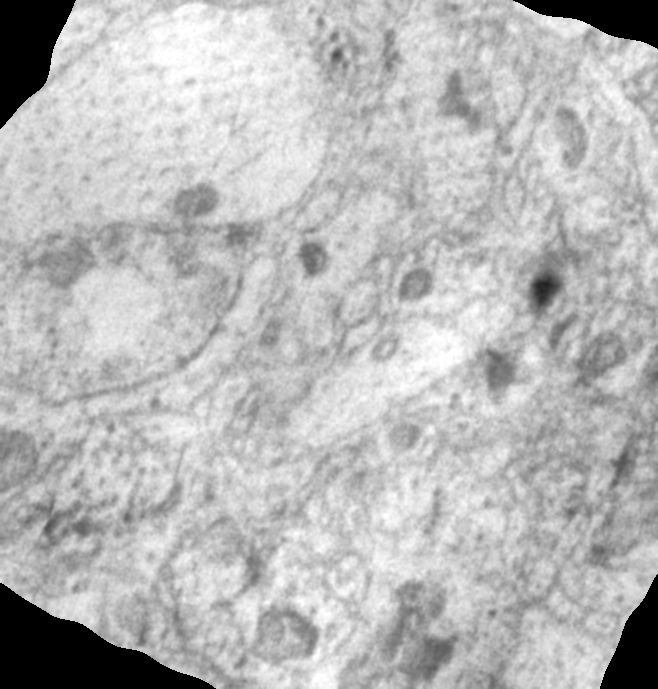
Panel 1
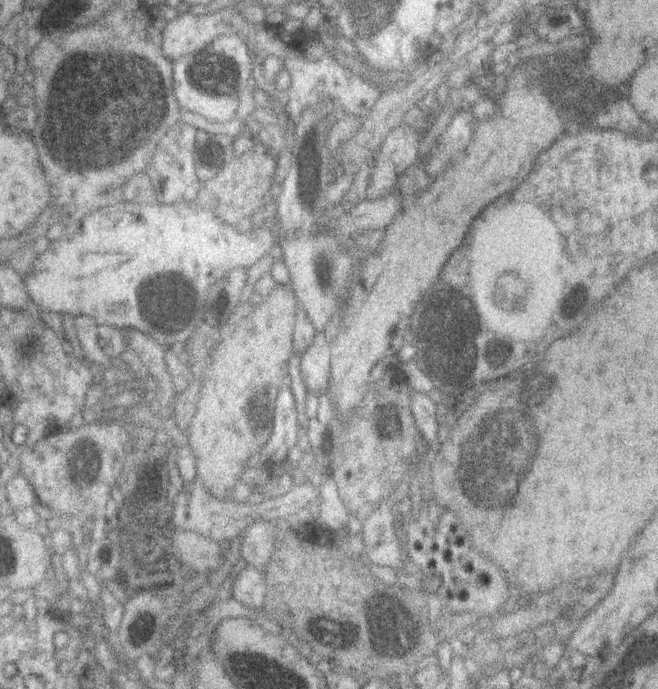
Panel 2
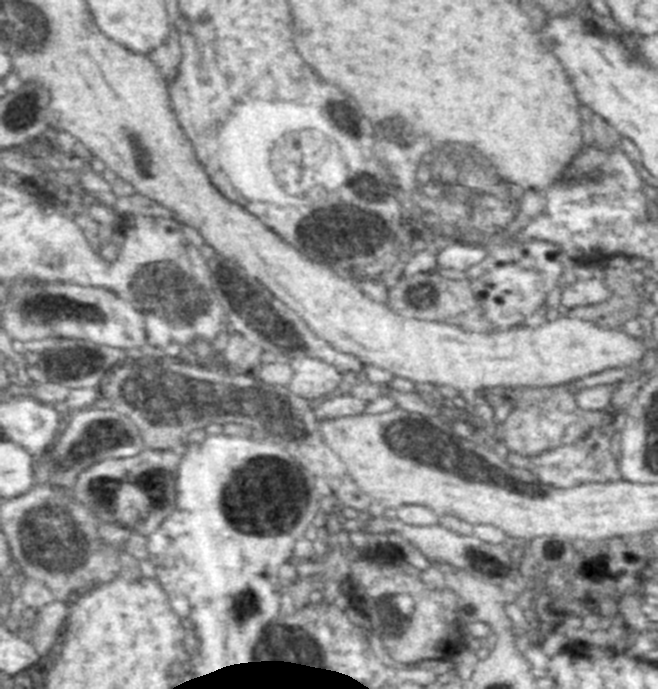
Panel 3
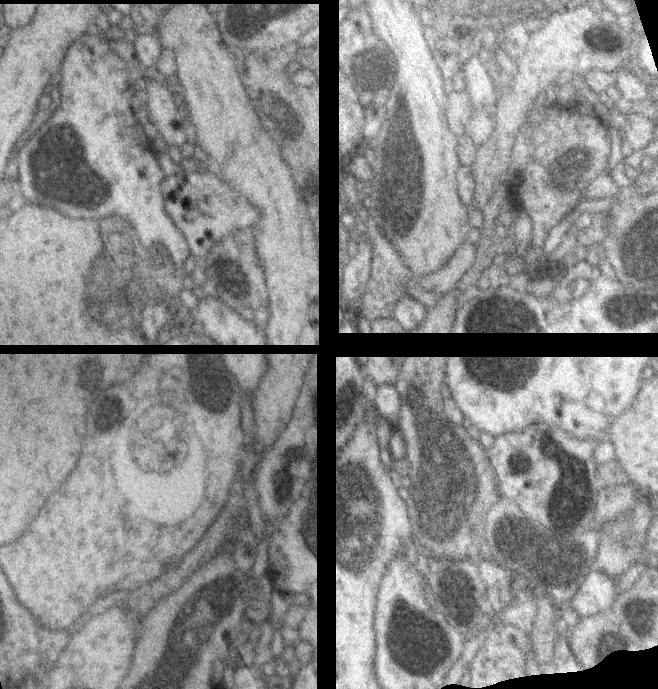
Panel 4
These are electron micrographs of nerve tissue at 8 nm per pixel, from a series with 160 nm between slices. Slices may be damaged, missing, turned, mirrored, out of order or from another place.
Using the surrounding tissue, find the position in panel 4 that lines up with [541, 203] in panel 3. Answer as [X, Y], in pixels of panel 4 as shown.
[107, 206]

